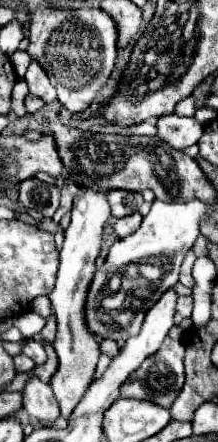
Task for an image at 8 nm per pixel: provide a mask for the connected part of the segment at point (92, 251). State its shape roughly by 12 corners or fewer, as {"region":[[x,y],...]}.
{"region":[[79,186],[49,294],[59,324],[51,388],[61,418],[99,360],[85,326],[107,194]]}

